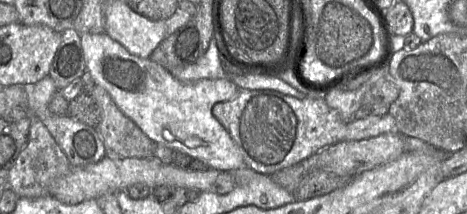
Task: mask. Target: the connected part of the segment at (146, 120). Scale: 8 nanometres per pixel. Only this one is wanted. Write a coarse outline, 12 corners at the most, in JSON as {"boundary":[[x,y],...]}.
{"boundary":[[105,32],[80,35],[86,70],[156,144],[235,170],[215,118],[239,88],[181,82]]}

